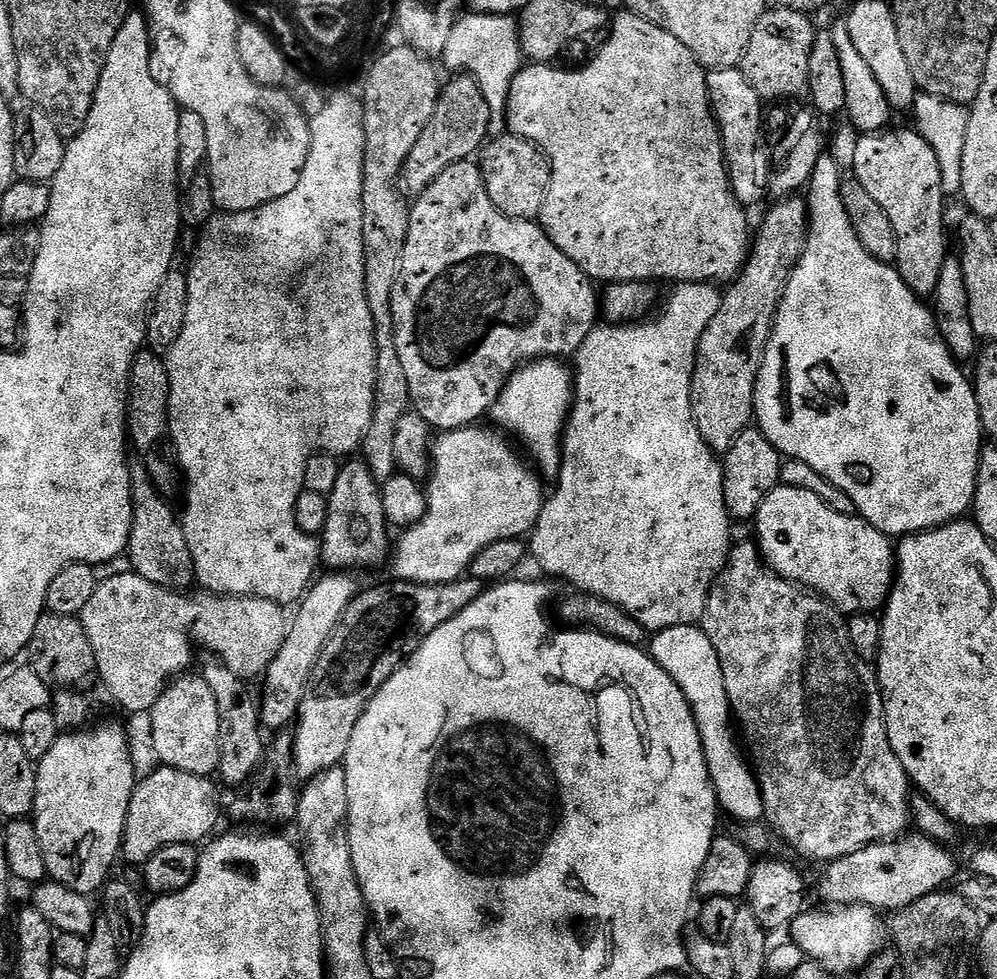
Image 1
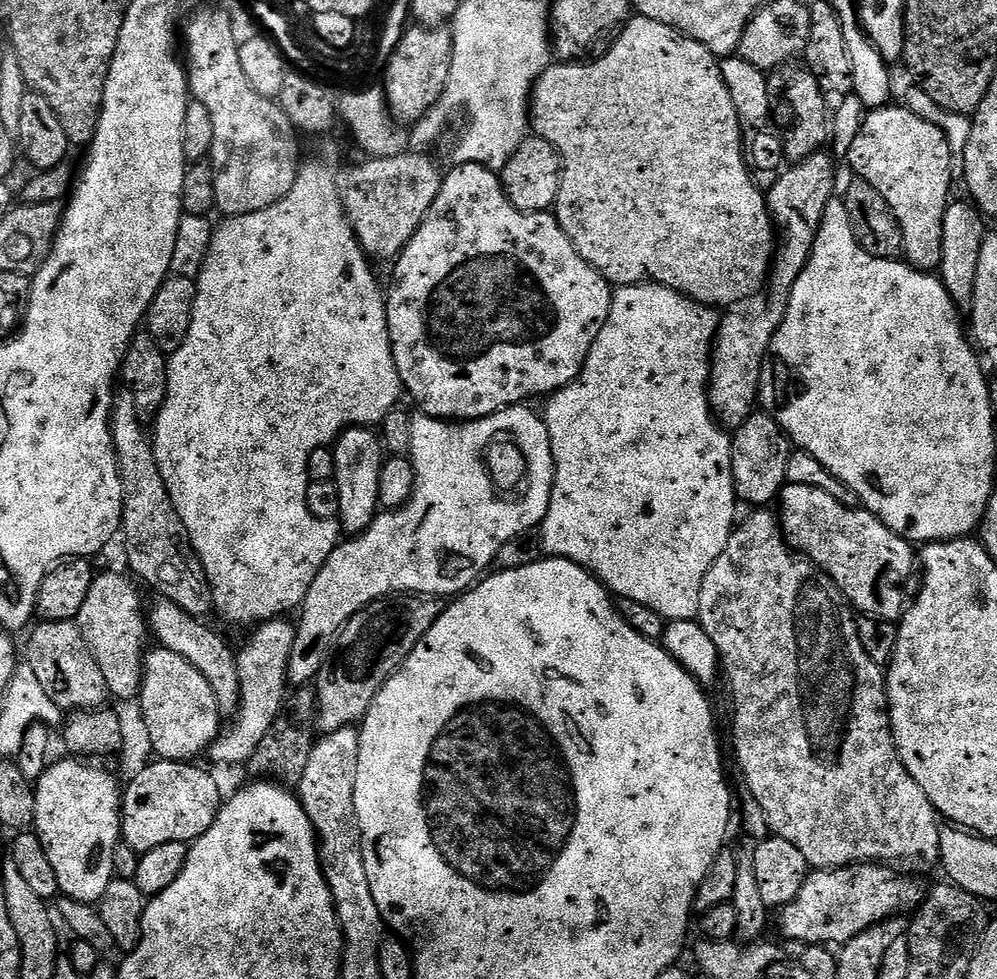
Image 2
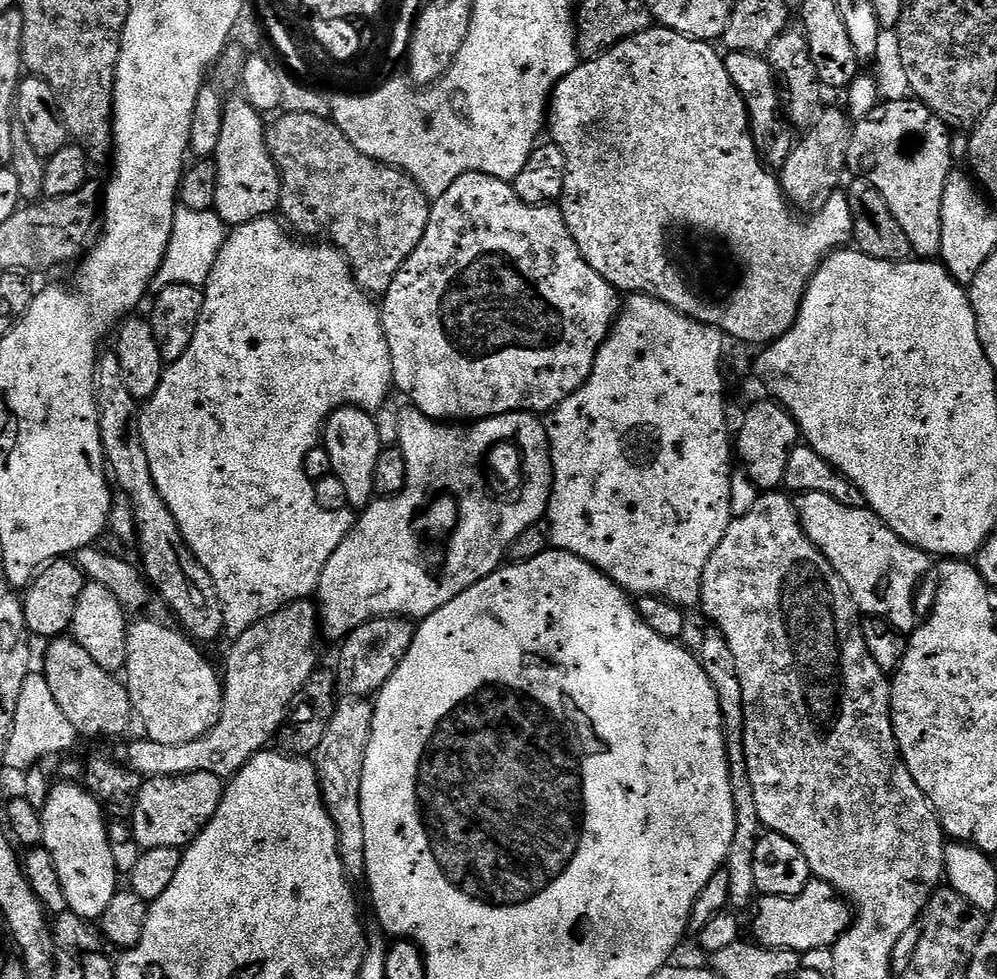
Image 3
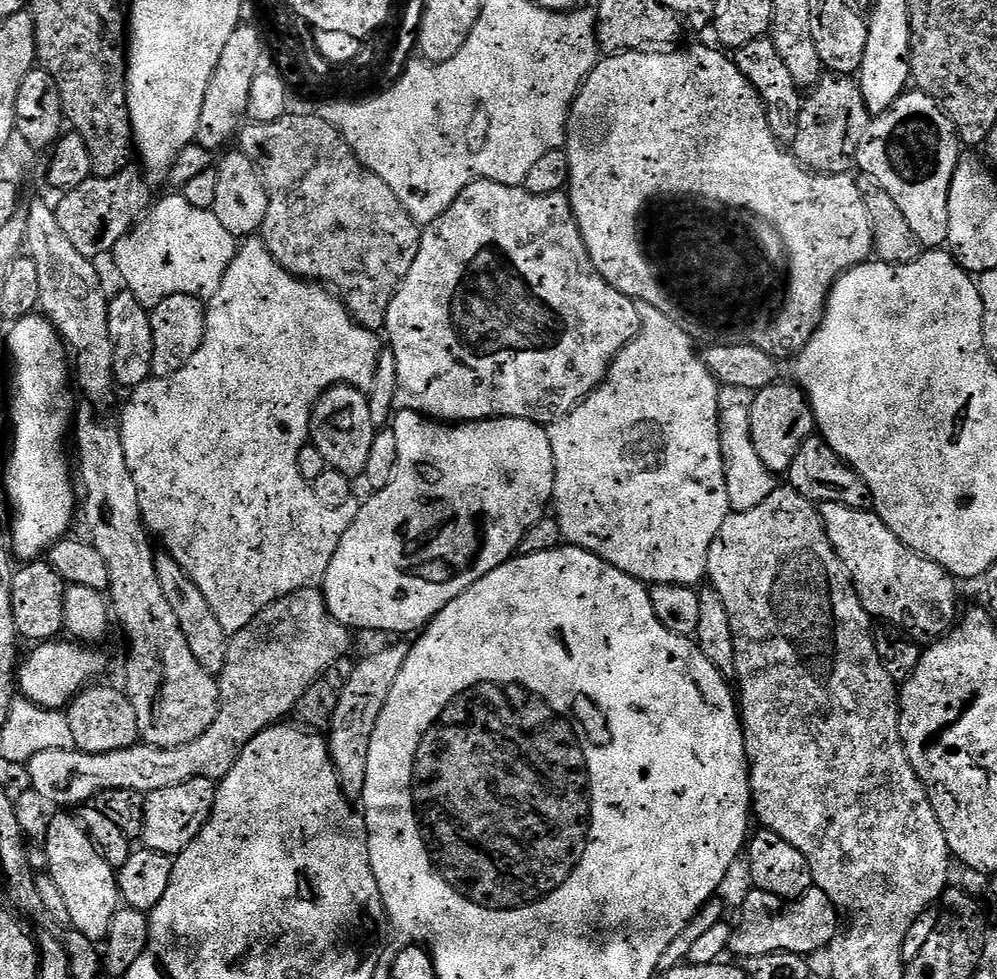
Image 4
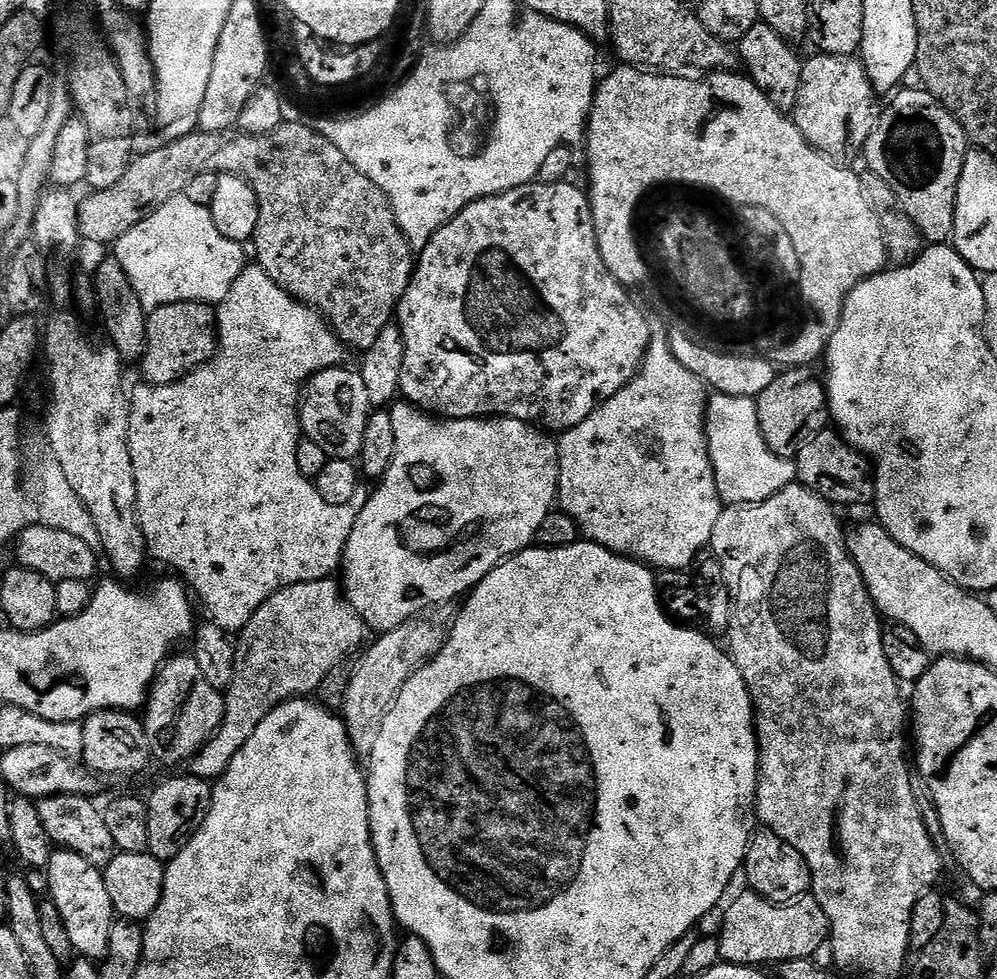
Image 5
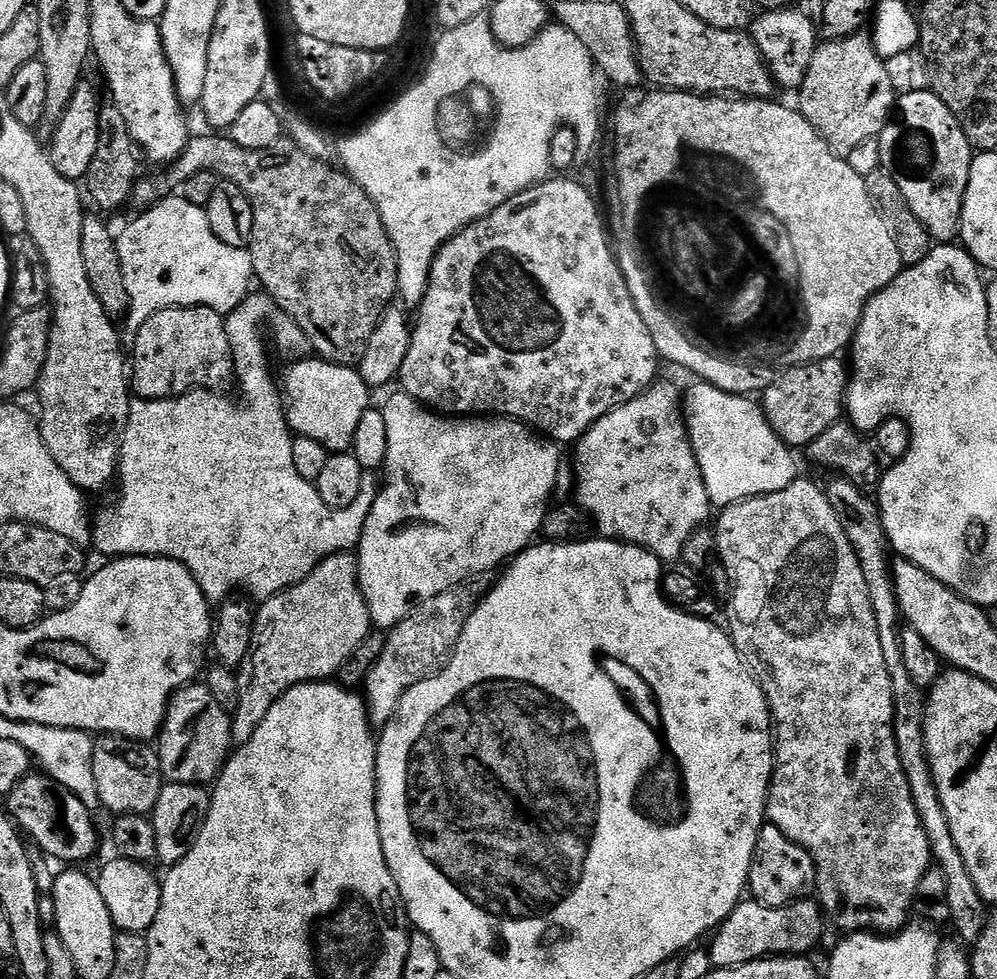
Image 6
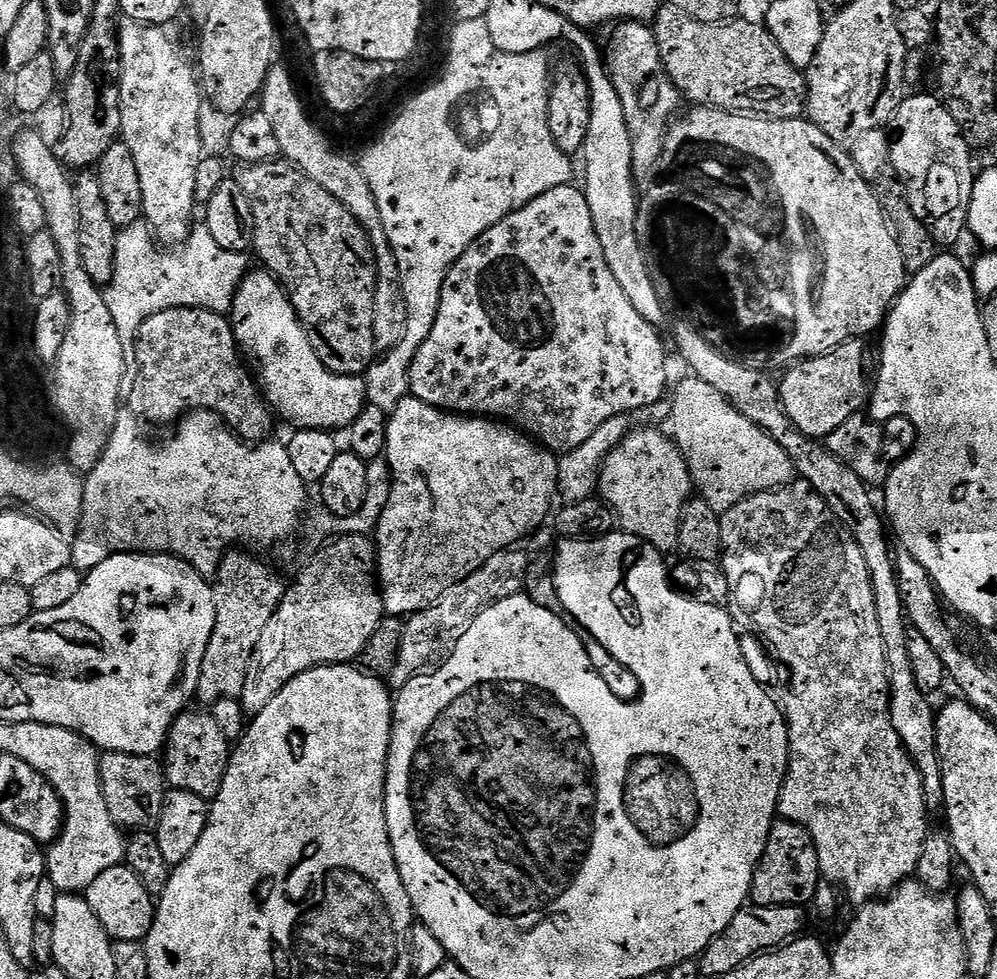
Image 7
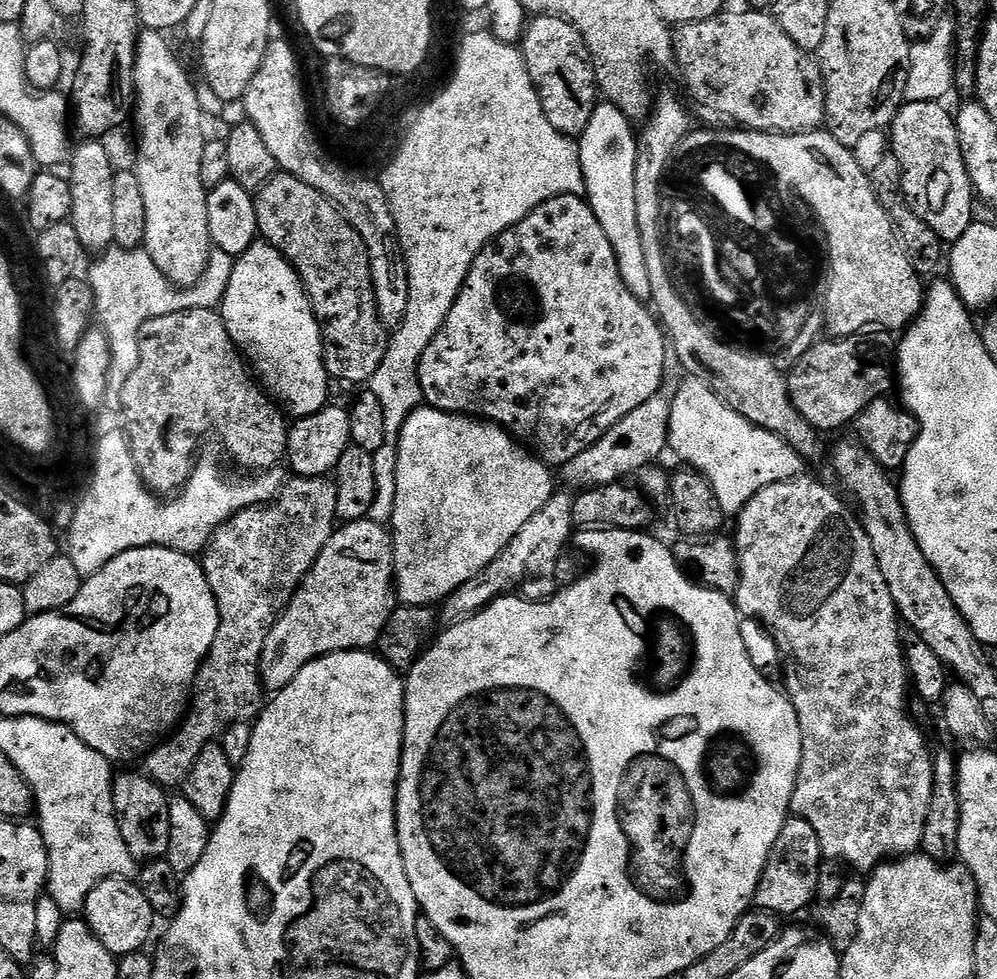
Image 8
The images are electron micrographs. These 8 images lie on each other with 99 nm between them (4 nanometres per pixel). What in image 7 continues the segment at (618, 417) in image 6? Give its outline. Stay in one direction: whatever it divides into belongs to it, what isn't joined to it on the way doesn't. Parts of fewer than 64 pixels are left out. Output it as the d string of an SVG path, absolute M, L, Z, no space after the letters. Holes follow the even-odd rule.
M633 427L627 437L605 459L600 470L599 499L612 510L623 531L652 544L662 554L668 554L680 543L680 523L684 505L694 492L692 475L680 447L671 435L659 432L659 427Z

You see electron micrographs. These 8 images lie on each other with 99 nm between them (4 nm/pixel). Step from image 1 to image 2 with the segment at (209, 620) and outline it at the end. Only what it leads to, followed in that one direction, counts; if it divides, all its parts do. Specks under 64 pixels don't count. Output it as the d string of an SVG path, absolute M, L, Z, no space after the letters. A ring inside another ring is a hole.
M104 572L93 579L90 594L86 594L86 602L82 602L82 610L75 618L80 625L80 633L90 646L98 666L102 670L102 678L106 678L106 686L113 697L120 700L135 701L140 694L140 683L144 680L144 639L149 639L150 629L146 619L146 604L140 601L140 592L136 589L135 579L127 580L120 572Z

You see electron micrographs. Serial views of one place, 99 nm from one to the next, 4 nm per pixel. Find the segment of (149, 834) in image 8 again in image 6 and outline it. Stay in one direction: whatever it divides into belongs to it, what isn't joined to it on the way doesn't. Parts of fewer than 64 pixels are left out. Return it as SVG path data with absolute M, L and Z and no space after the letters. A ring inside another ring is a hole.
M101 735L92 745L92 769L94 790L100 796L99 807L109 808L116 816L148 816L166 783L160 773L158 754L147 743L127 740L125 736Z

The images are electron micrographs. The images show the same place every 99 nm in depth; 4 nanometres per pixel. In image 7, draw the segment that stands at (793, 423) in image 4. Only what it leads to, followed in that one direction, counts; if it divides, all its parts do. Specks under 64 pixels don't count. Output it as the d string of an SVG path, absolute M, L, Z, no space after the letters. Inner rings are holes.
M848 340L842 346L838 346L826 354L812 356L808 360L792 364L783 373L785 376L779 377L778 387L782 406L786 410L790 422L794 422L794 426L798 426L798 430L802 430L802 434L823 441L830 434L834 434L834 430L838 430L838 426L842 426L842 422L846 422L846 418L861 411L869 403L870 376L864 373L864 348L862 345L860 340Z

